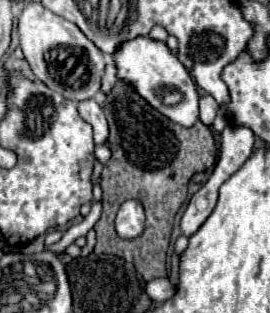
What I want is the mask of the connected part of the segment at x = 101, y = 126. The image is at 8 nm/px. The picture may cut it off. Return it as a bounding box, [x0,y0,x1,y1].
[79,100,109,144]

